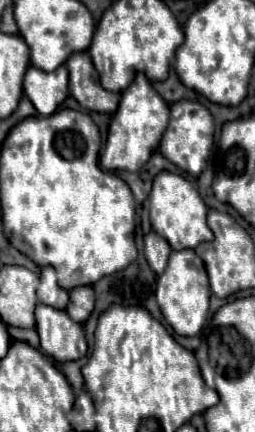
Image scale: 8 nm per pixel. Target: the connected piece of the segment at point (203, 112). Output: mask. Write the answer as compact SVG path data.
M179 100L179 102L171 104L171 120L161 138L159 152L167 160L171 160L177 168L181 168L183 172L187 172L191 176L199 176L207 164L207 156L213 146L213 130L215 130L213 116L209 114L209 110L203 104L191 102L191 100Z

